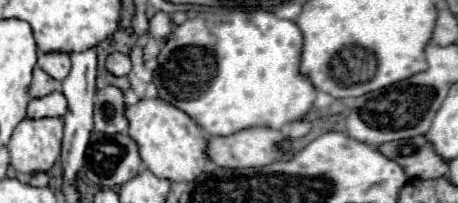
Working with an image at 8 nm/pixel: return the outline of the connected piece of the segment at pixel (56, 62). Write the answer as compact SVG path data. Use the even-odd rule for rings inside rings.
M39 54L39 68L43 68L51 78L55 80L65 80L71 69L69 54Z

